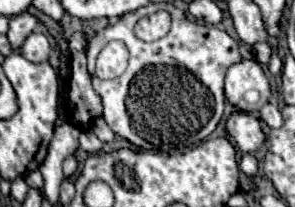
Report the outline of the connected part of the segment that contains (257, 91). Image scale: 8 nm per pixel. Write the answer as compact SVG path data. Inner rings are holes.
M240 60L226 72L226 98L234 108L258 112L270 98L270 80L256 60Z

